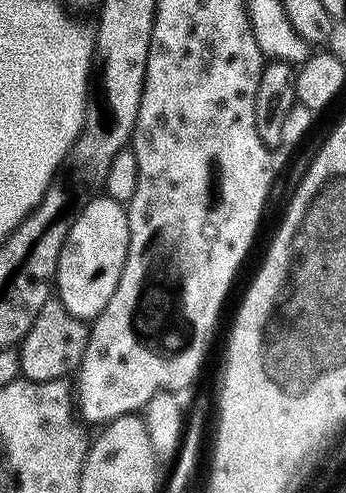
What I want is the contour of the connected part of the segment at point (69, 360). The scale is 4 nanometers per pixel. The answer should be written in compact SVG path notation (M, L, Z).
M53 296L41 308L37 320L31 325L23 341L18 343L19 369L22 377L33 382L48 382L70 375L70 370L72 373L83 357L88 333L88 323L73 316L73 312L69 312L69 308L65 308L65 304Z

